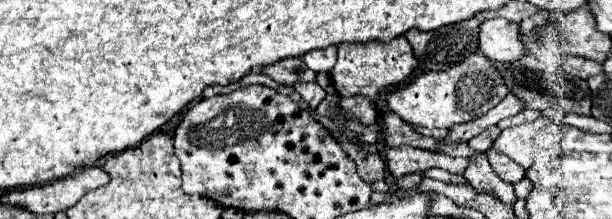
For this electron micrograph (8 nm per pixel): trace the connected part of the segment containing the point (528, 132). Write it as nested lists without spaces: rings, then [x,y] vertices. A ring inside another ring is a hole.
[[[538,118],[530,124],[520,124],[520,126],[502,130],[500,136],[494,140],[494,148],[506,154],[508,158],[512,158],[514,162],[518,162],[524,170],[528,170],[534,158],[534,136],[548,122],[550,122],[548,118]]]

